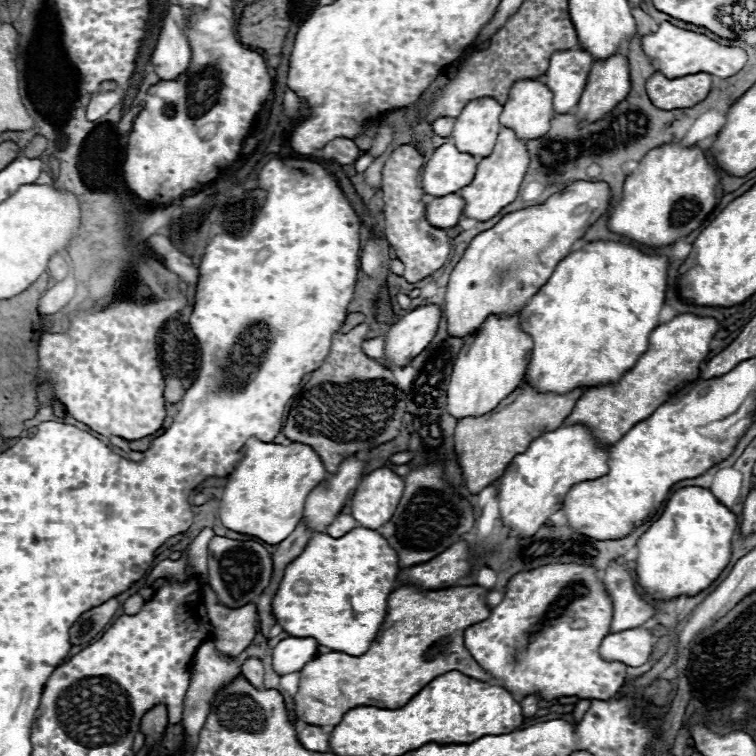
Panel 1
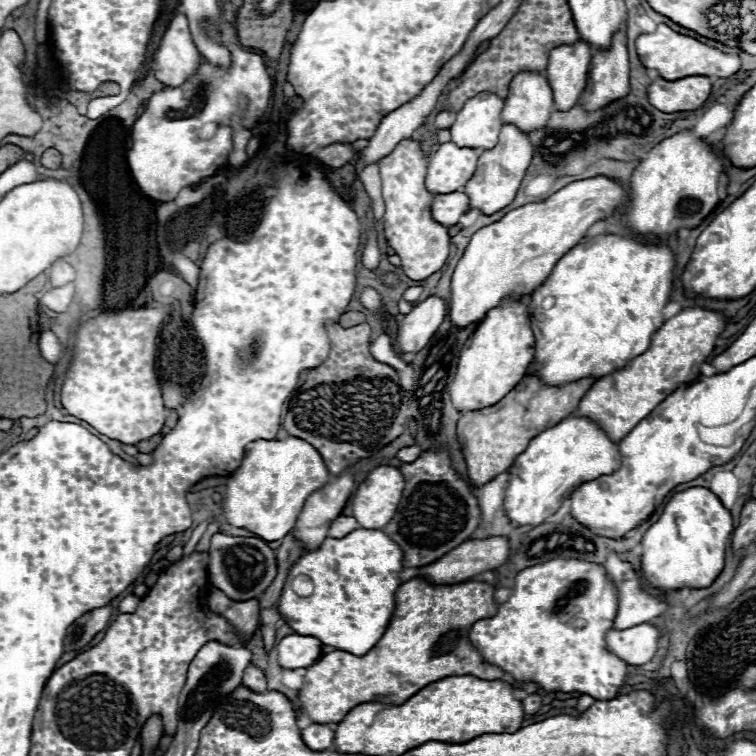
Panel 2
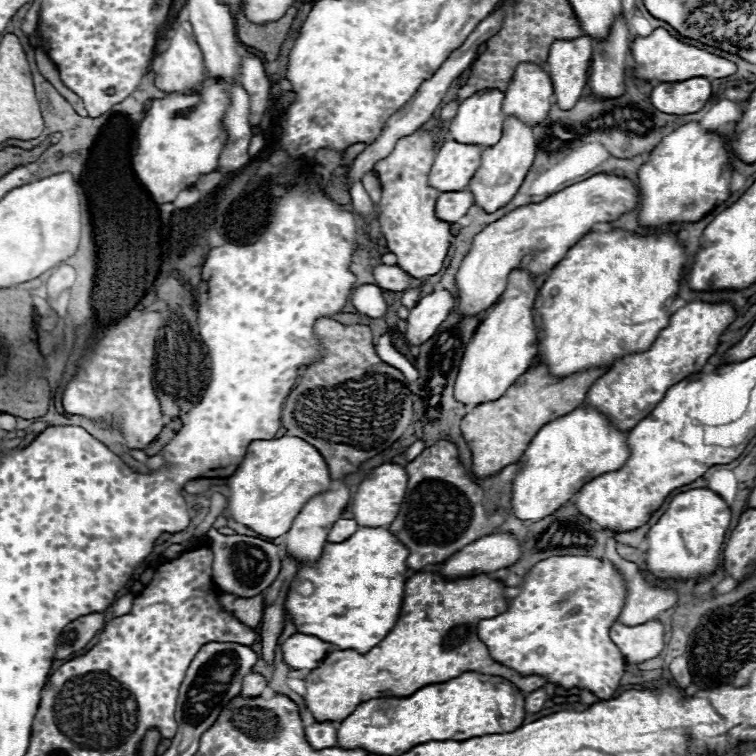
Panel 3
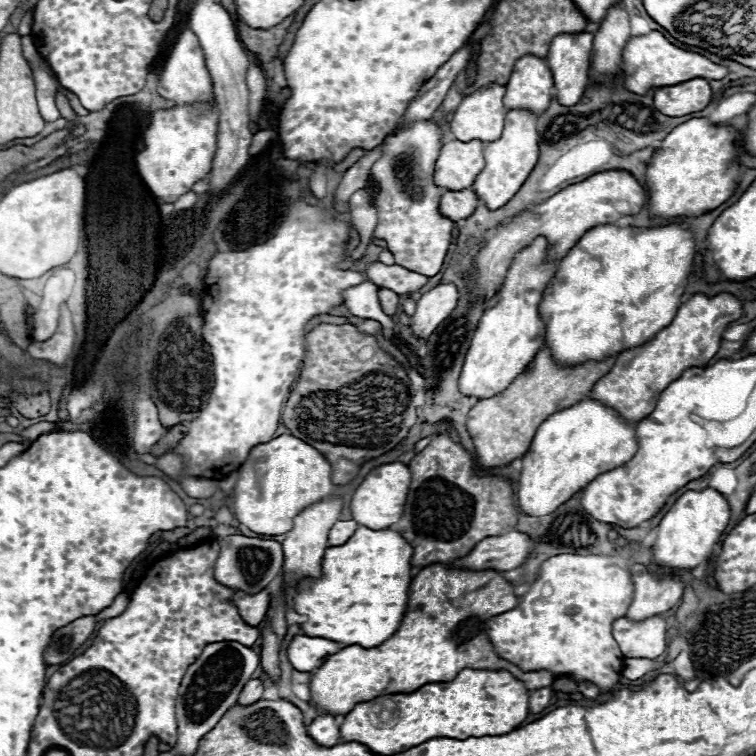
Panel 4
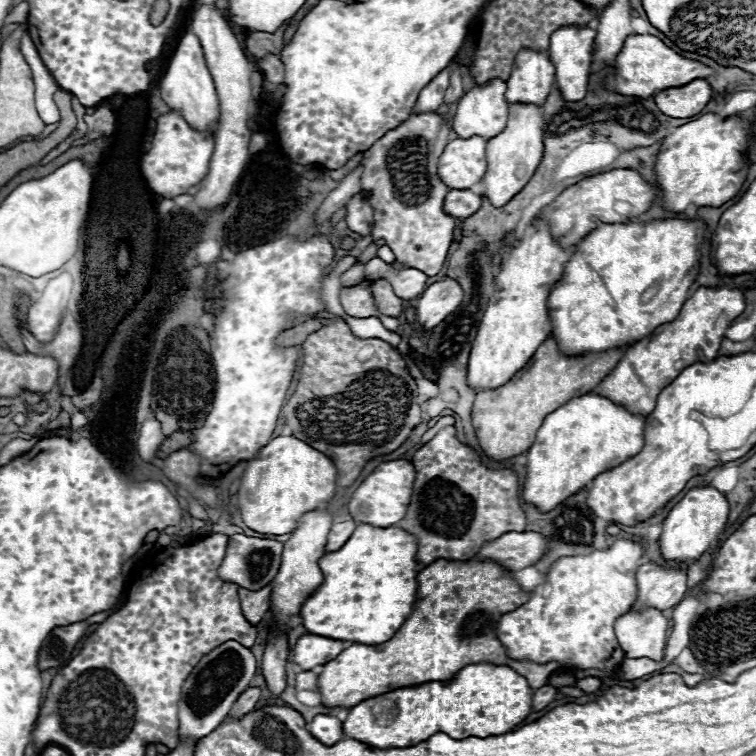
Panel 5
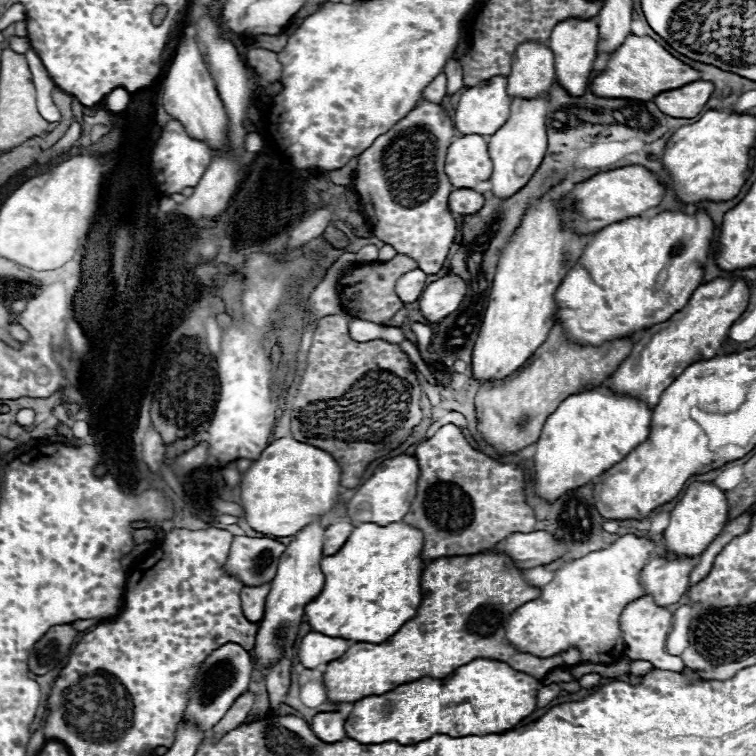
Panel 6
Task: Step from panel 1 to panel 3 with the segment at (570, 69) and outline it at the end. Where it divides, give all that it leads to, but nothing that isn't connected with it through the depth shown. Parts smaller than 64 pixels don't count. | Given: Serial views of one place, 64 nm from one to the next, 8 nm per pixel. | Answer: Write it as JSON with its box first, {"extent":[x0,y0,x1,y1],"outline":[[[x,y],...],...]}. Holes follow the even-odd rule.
{"extent":[546,36,592,110],"outline":[[[580,36],[576,40],[558,40],[550,48],[546,72],[554,84],[554,96],[560,110],[570,110],[580,100],[586,86],[586,72],[592,56],[592,38]]]}

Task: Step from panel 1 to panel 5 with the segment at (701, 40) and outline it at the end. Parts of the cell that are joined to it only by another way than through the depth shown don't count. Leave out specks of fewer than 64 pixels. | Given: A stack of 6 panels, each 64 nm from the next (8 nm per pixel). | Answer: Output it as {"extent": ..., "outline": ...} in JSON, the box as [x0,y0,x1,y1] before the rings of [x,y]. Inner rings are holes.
{"extent":[604,34,716,98],"outline":[[[636,34],[636,36],[626,38],[624,48],[620,50],[620,54],[616,58],[614,74],[610,74],[604,80],[604,86],[610,88],[612,92],[618,92],[618,94],[648,98],[664,88],[682,86],[686,82],[692,82],[696,78],[708,78],[712,74],[716,74],[716,72],[710,66],[706,66],[698,60],[692,60],[692,58],[684,58],[682,54],[678,54],[676,50],[666,46],[658,36]]]}

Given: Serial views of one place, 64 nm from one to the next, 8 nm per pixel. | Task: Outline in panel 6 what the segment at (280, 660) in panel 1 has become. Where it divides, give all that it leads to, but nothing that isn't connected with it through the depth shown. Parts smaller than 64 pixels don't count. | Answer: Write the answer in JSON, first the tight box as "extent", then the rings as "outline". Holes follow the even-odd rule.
{"extent":[298,632,352,670],"outline":[[[310,632],[300,642],[298,660],[304,668],[312,670],[318,664],[328,664],[334,658],[340,658],[350,648],[350,644],[352,642],[344,640],[344,638],[332,638],[332,636],[324,636],[320,632]]]}

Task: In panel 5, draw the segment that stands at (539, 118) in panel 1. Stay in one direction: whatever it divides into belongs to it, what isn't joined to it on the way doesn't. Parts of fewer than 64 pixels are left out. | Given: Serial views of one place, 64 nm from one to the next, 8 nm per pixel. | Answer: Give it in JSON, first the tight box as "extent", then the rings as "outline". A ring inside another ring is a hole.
{"extent":[506,50,554,106],"outline":[[[522,50],[516,60],[510,78],[506,80],[508,104],[536,104],[542,106],[554,88],[554,66],[544,52]]]}

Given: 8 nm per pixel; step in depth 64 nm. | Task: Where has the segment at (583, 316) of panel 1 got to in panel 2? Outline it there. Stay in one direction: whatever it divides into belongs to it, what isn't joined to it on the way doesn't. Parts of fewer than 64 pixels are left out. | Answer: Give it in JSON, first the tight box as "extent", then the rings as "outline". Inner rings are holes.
{"extent":[528,234,674,386],"outline":[[[608,234],[608,236],[594,236],[592,240],[574,246],[570,252],[566,252],[558,260],[558,264],[554,266],[548,280],[538,290],[532,292],[532,298],[528,304],[528,314],[530,314],[532,332],[536,336],[536,354],[534,354],[530,374],[538,374],[538,378],[542,378],[542,382],[546,382],[546,386],[566,386],[566,382],[574,382],[574,378],[596,378],[596,380],[604,378],[606,374],[612,374],[614,370],[620,370],[622,366],[626,366],[626,362],[630,362],[630,358],[644,354],[650,346],[650,338],[652,338],[654,330],[658,330],[658,326],[662,326],[662,322],[664,322],[662,308],[668,304],[668,296],[672,290],[672,270],[674,270],[674,254],[668,246],[660,246],[660,244],[644,246],[634,240]]]}

